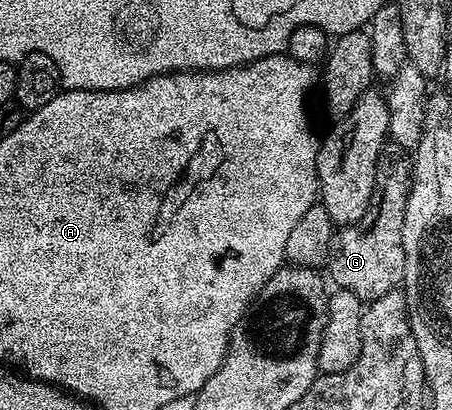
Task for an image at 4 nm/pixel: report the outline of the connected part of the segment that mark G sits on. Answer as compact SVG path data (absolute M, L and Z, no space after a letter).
M398 147L384 148L375 168L375 190L369 207L357 223L336 228L327 256L326 272L330 280L345 291L353 291L364 303L376 301L381 295L400 288L405 275L403 224L405 207L411 190L412 162Z

